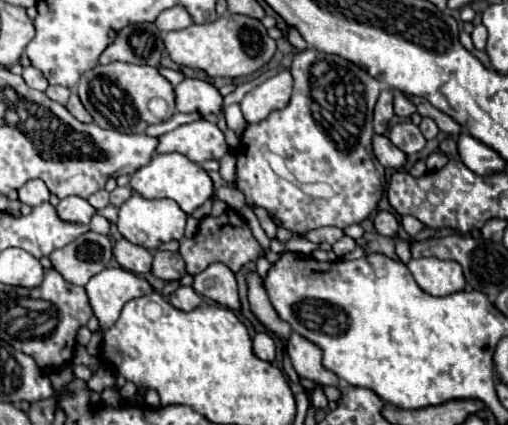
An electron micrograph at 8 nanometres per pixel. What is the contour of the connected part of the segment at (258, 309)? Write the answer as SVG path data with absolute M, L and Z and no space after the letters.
M250 271L246 275L246 283L248 283L250 311L256 315L256 319L264 325L264 329L268 333L278 335L278 339L282 341L282 351L286 351L286 343L290 337L290 325L280 321L280 317L272 309L272 303L268 301L268 295L266 295L264 285L262 285L262 277L256 271Z

